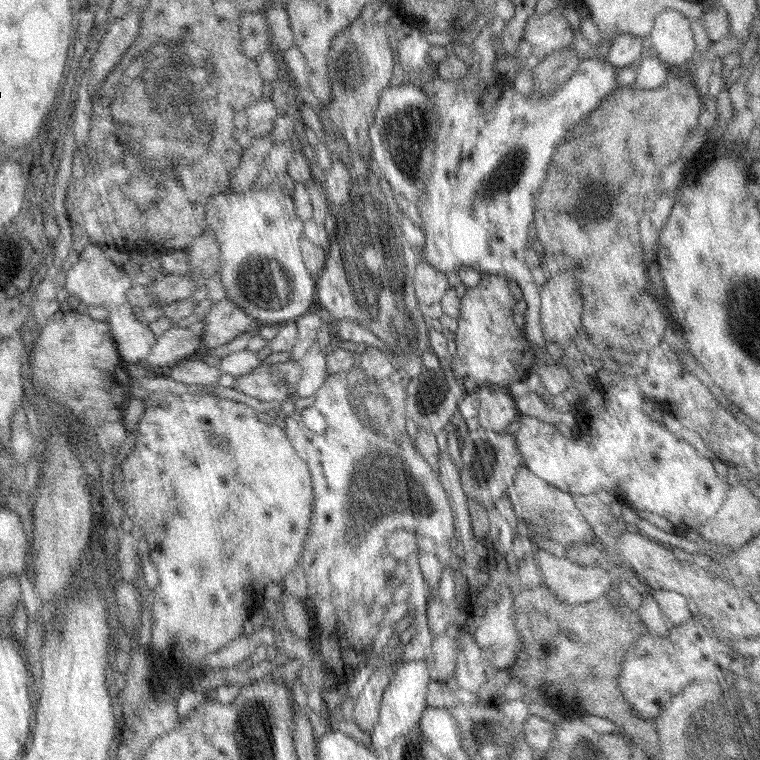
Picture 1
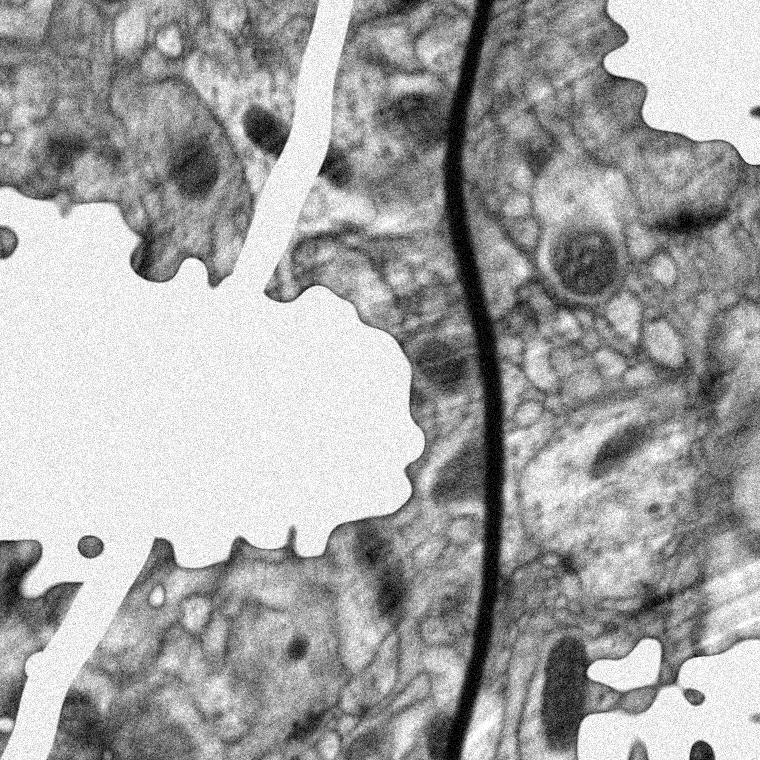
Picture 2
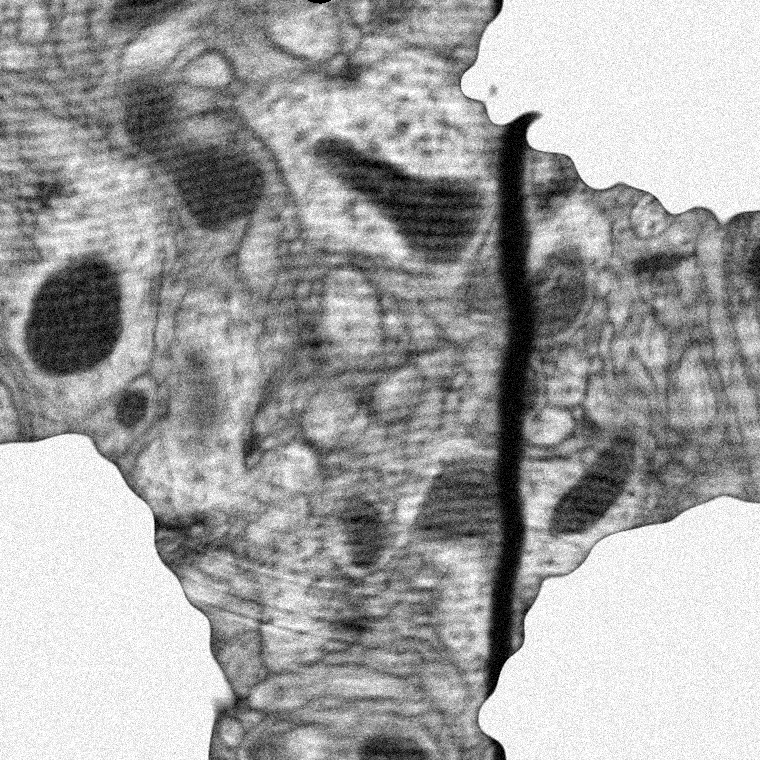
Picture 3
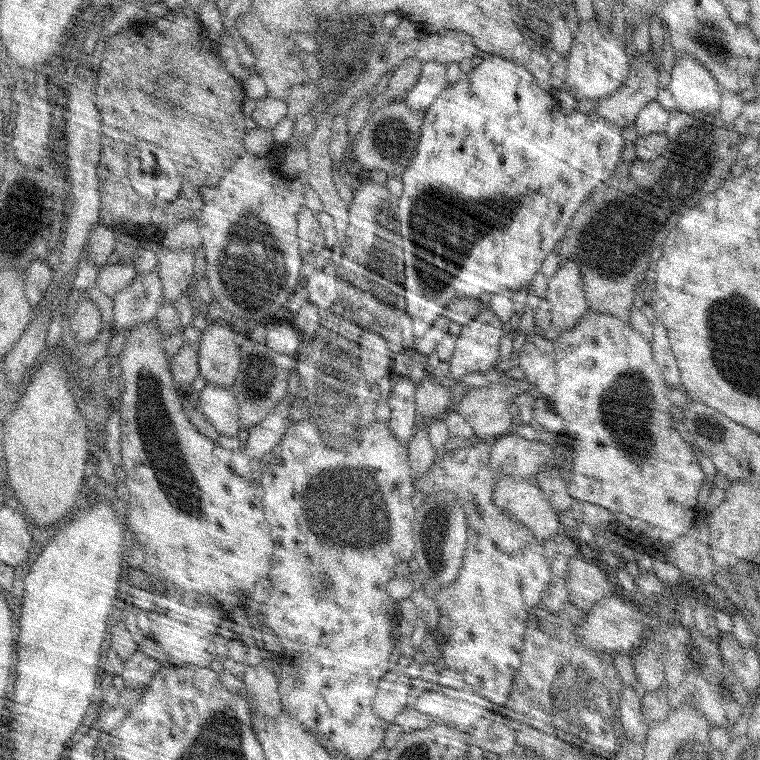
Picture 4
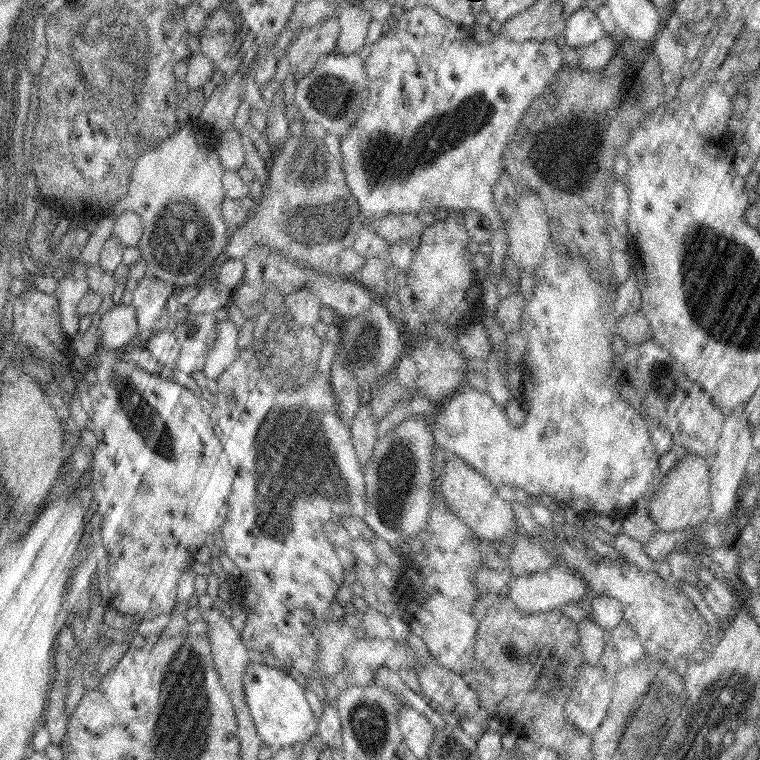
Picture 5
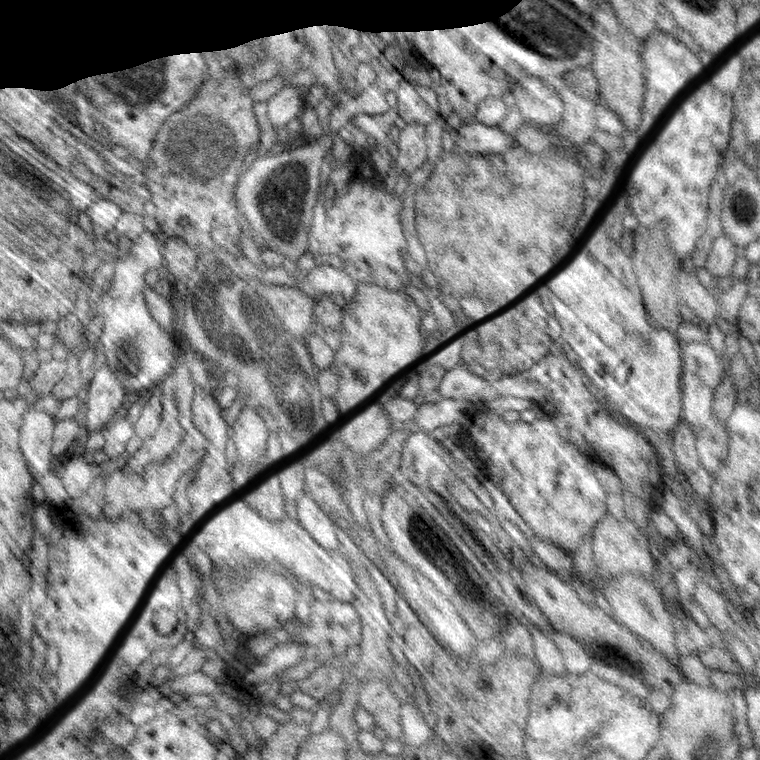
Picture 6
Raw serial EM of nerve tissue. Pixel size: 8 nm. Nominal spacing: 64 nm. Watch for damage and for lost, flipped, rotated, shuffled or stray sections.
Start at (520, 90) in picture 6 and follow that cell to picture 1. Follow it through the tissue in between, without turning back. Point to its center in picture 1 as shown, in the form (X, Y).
(671, 39)

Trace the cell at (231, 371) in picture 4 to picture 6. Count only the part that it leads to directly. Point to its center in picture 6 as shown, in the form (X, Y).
(104, 396)

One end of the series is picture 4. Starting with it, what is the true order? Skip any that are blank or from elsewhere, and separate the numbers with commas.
4, 3, 5, 2, 1, 6

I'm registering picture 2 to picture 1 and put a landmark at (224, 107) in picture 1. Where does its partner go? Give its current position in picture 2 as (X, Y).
(580, 84)

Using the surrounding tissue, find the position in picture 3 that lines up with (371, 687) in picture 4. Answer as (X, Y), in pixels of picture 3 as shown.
(465, 675)

